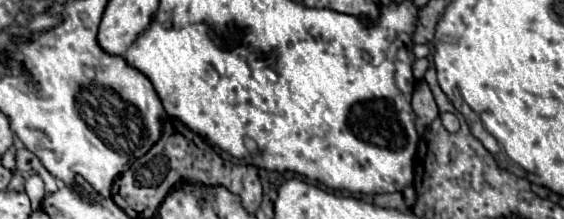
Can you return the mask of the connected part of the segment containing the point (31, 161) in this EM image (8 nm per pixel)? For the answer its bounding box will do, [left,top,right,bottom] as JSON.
[16,145,40,173]

